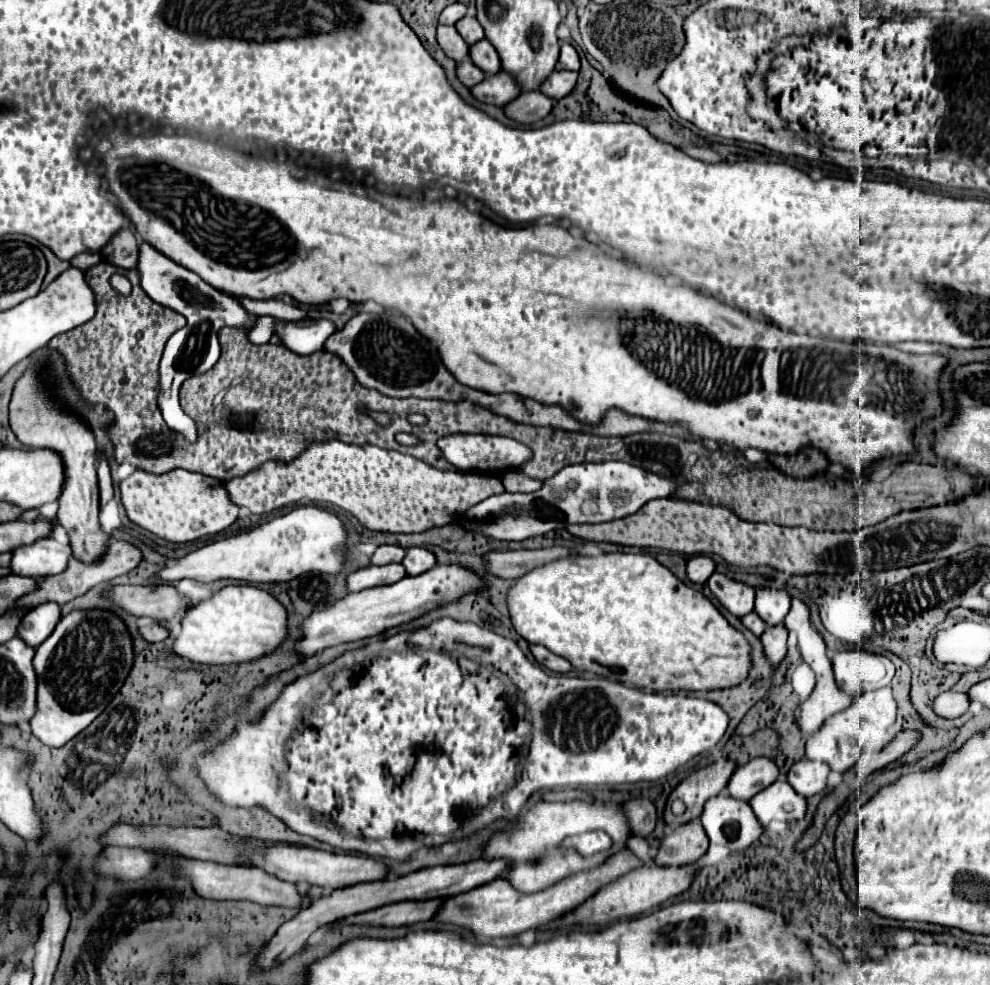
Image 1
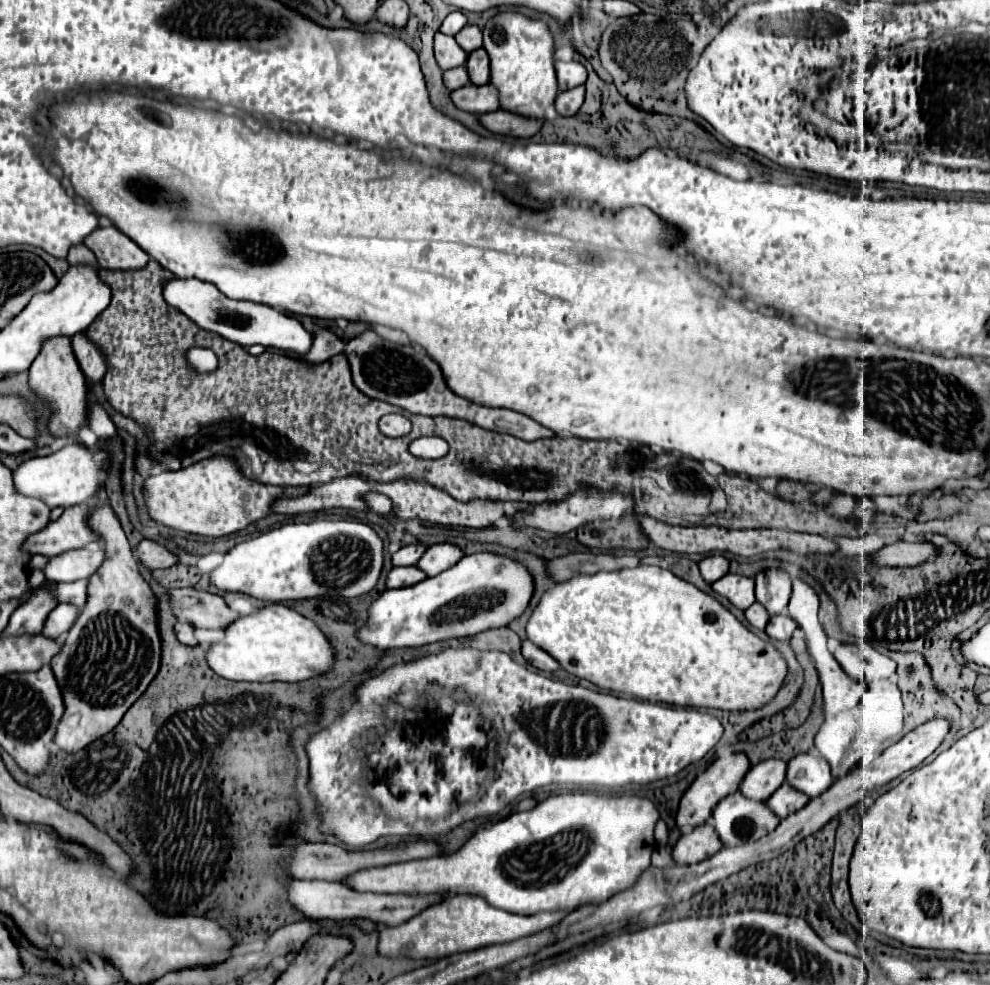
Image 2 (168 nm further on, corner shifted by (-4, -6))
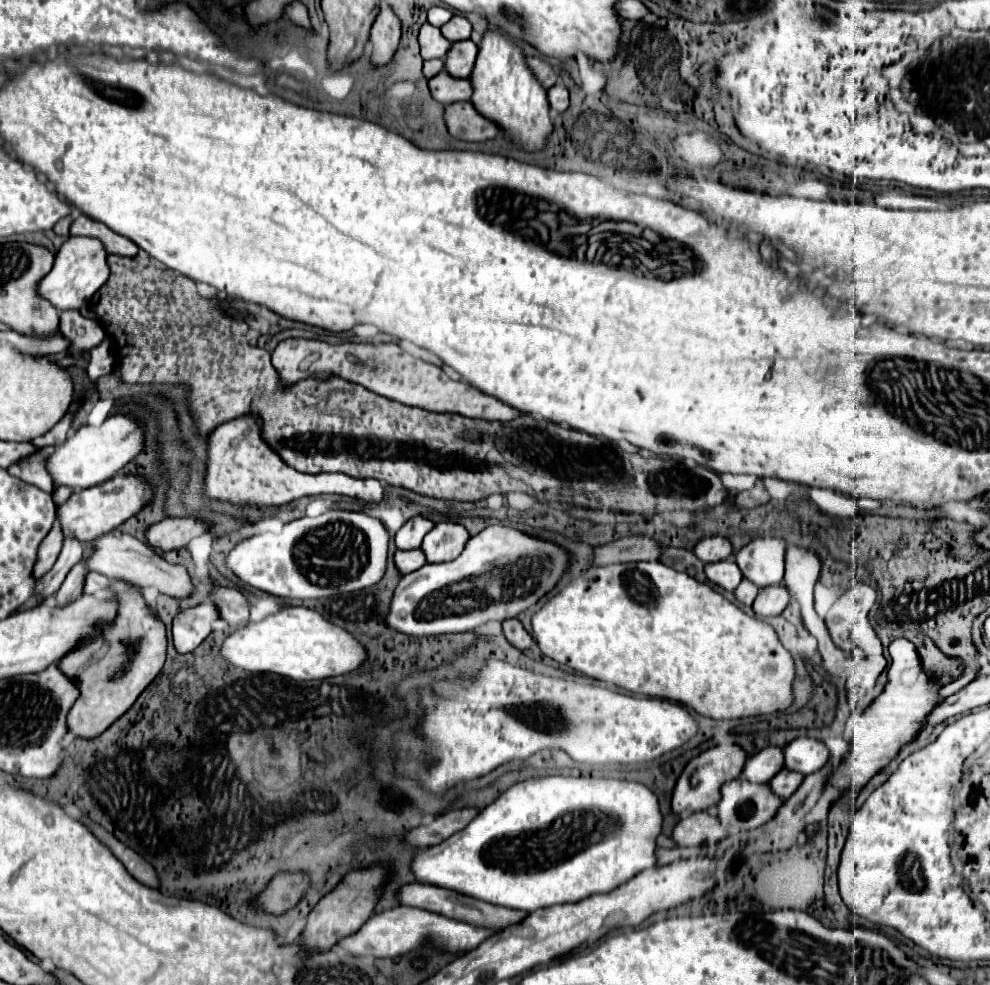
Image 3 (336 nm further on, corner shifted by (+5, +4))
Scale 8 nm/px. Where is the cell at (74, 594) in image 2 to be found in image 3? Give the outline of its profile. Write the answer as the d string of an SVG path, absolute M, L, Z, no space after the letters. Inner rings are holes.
M90 571L90 573L86 573L86 577L84 577L84 589L82 589L82 595L100 595L102 591L108 589L108 585L110 585L108 577Z

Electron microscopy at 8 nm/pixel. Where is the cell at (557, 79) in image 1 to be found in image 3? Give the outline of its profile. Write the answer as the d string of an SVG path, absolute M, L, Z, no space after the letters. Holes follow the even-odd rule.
M558 83L554 87L548 89L548 101L550 101L550 109L554 113L562 113L568 109L568 89L566 85Z

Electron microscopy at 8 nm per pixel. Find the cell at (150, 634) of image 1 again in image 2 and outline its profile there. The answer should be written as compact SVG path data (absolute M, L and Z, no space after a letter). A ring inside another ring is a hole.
M177 621L175 625L175 633L177 633L177 639L183 643L183 645L189 645L189 647L195 647L199 641L195 639L193 635L193 625L187 623L187 621Z

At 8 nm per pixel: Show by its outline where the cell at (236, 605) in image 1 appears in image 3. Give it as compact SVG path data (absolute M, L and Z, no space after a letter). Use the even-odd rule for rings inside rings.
M284 607L262 621L250 621L230 633L220 647L220 657L244 671L276 673L296 681L308 681L354 671L364 661L366 653L348 631L332 625L316 611L306 607Z

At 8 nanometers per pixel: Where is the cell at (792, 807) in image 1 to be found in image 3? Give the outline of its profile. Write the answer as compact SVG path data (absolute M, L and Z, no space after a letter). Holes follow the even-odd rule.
M782 769L780 773L776 773L772 779L770 779L770 789L782 799L786 801L798 787L800 787L800 781L804 779L802 773L794 773L794 771L788 771L788 769Z

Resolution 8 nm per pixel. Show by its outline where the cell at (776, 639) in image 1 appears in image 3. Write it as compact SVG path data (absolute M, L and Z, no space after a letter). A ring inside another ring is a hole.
M772 585L758 593L752 609L758 617L778 617L788 607L788 591L784 585Z

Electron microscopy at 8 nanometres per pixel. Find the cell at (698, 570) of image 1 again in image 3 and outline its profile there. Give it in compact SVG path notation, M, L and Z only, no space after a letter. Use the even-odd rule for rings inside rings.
M704 537L696 547L694 547L694 555L702 561L702 563L716 563L716 561L724 561L732 555L732 545L728 539L724 537Z

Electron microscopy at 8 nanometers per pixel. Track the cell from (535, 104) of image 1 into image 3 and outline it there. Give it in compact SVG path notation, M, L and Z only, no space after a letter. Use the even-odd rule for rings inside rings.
M470 101L446 105L444 119L450 135L462 141L486 141L502 133L502 129L492 119L480 115Z

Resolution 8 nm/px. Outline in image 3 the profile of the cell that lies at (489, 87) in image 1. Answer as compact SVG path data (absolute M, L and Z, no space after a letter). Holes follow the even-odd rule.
M442 71L430 79L430 91L436 101L450 105L456 101L470 101L474 89L470 79L456 79L448 71Z

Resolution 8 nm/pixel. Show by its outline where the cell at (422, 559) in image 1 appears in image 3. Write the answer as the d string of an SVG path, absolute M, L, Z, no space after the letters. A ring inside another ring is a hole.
M438 523L430 533L426 533L422 551L428 563L452 561L462 553L466 541L470 539L468 531L458 523Z

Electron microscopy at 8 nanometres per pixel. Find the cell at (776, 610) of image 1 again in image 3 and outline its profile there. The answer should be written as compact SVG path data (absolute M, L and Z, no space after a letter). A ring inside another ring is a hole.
M758 537L736 553L736 563L742 575L766 589L768 585L780 585L784 575L784 541L774 537Z

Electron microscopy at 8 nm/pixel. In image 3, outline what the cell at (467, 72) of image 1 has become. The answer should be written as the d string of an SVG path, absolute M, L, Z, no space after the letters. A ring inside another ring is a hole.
M430 59L430 61L424 61L424 75L428 79L432 79L436 73L440 73L444 69L444 61L442 59Z

